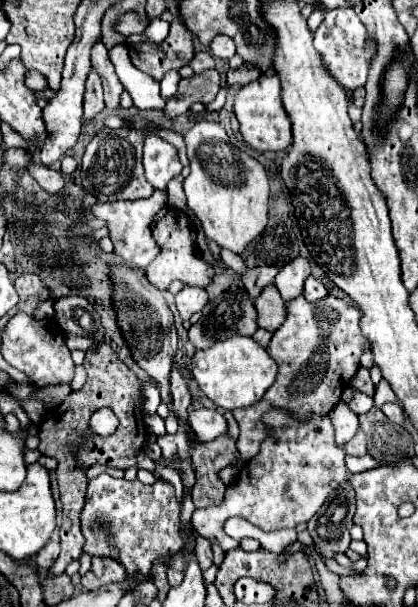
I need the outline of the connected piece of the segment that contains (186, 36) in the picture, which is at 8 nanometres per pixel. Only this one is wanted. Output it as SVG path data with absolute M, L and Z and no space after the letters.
M176 18L170 26L170 36L158 44L130 44L132 64L150 74L156 80L162 80L166 70L178 70L186 66L194 56L192 34L186 30L184 22Z

